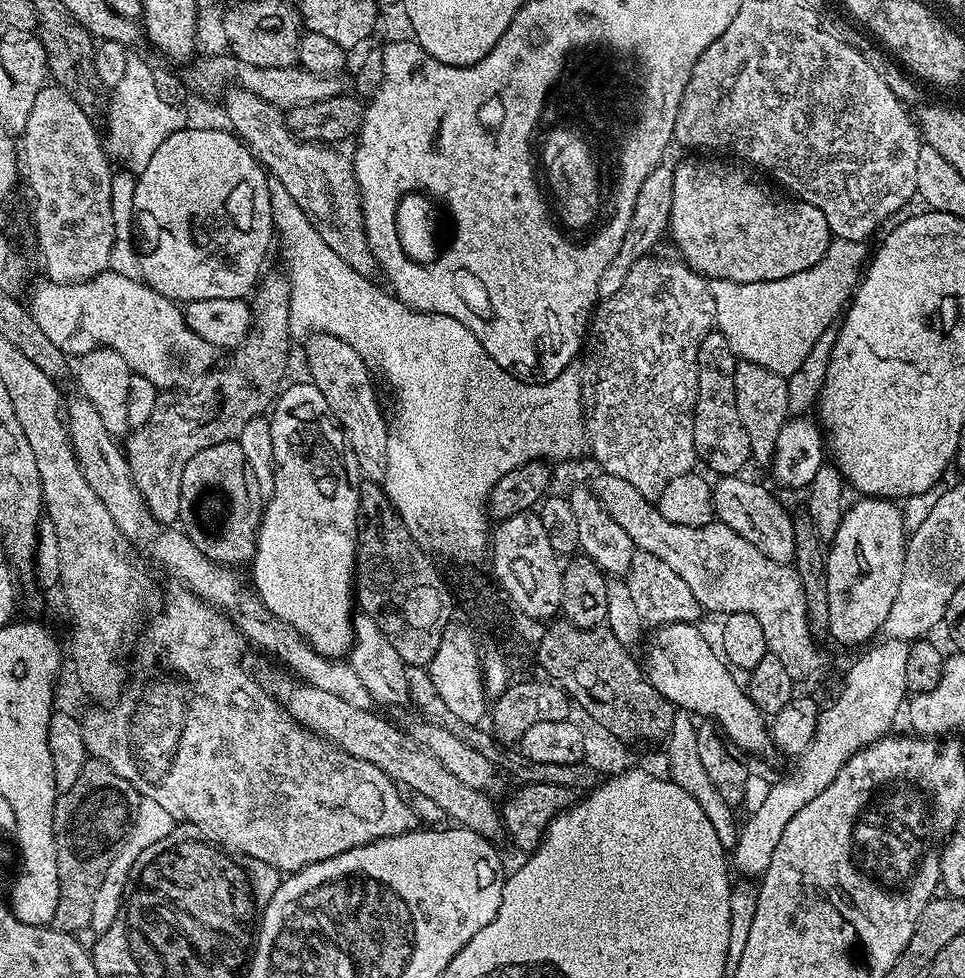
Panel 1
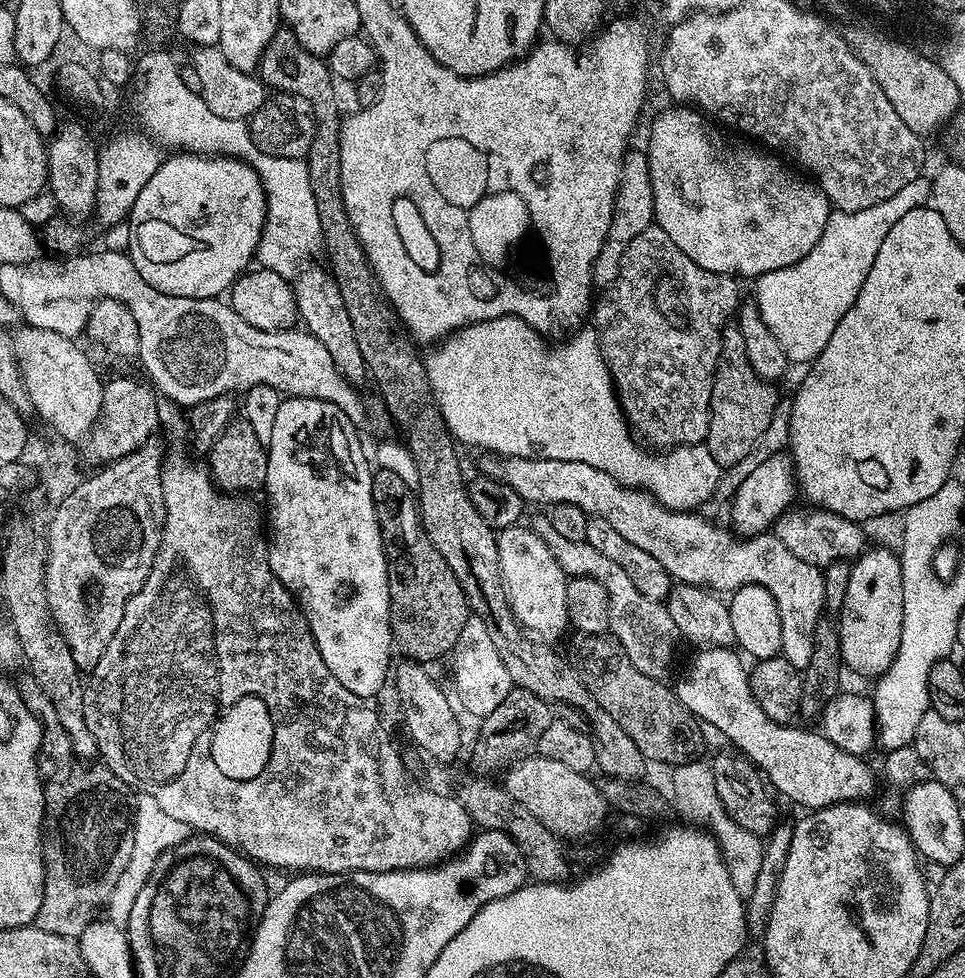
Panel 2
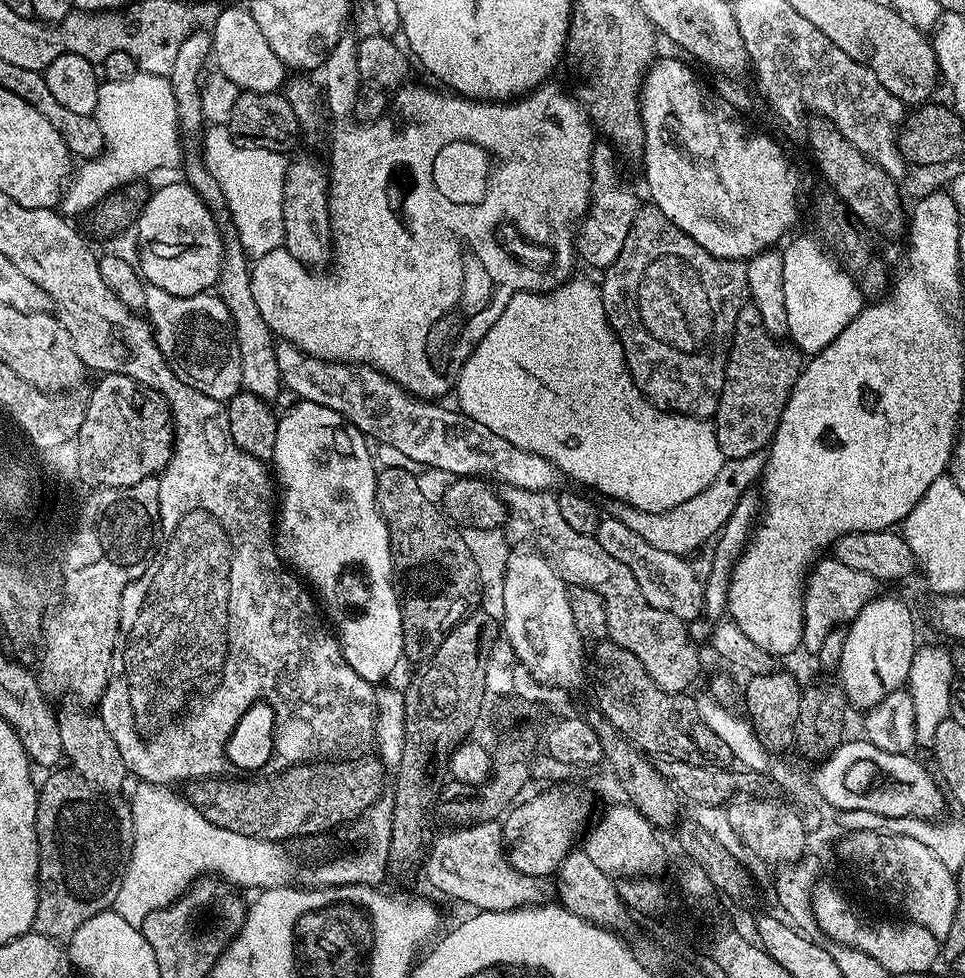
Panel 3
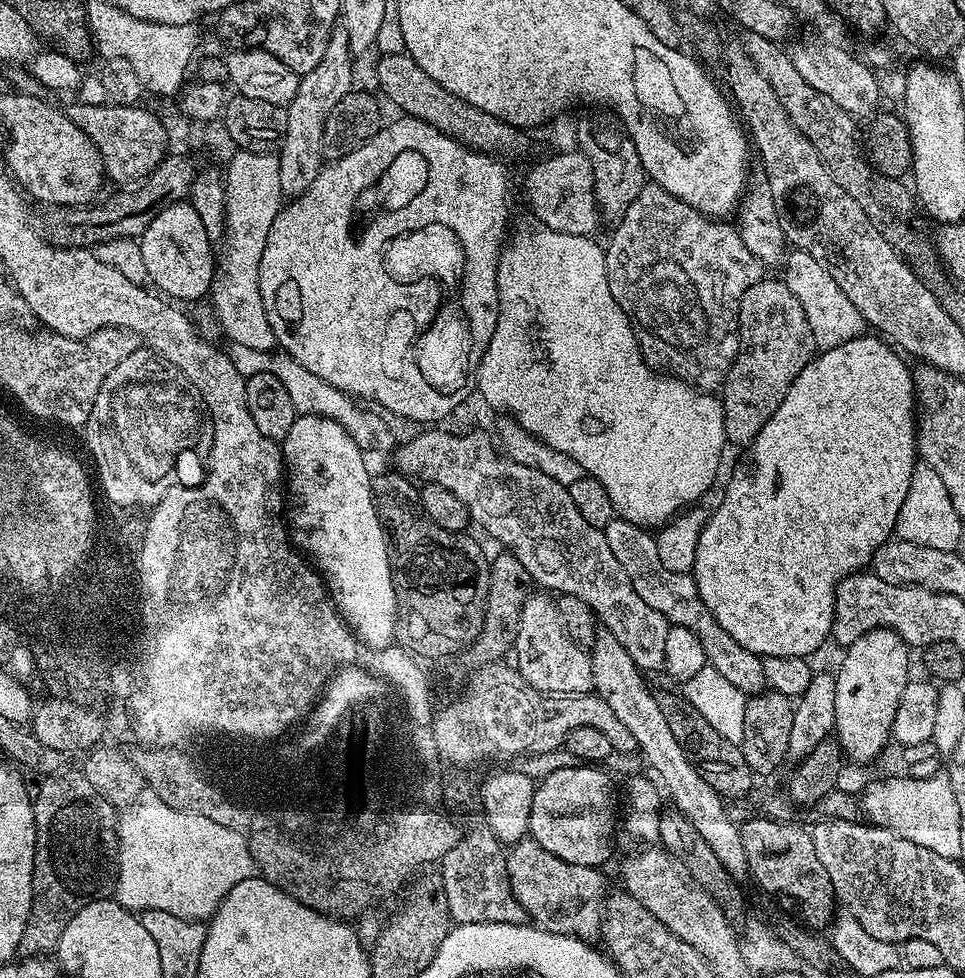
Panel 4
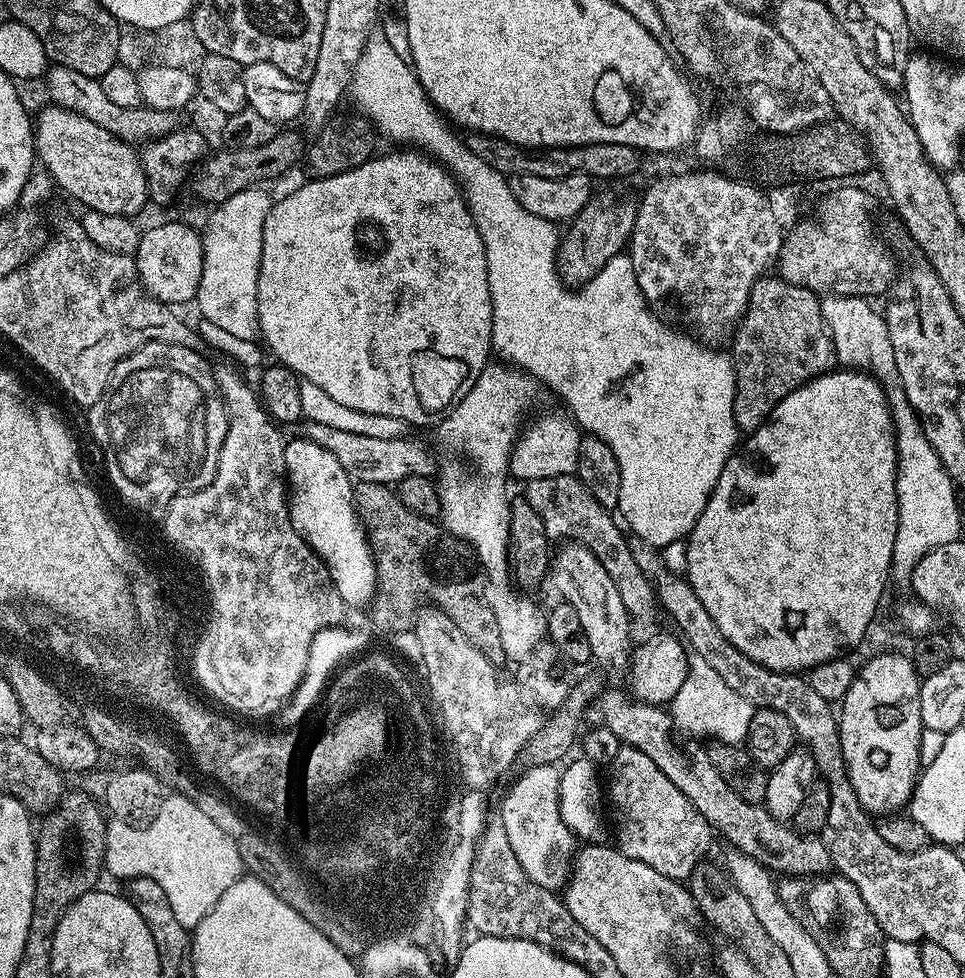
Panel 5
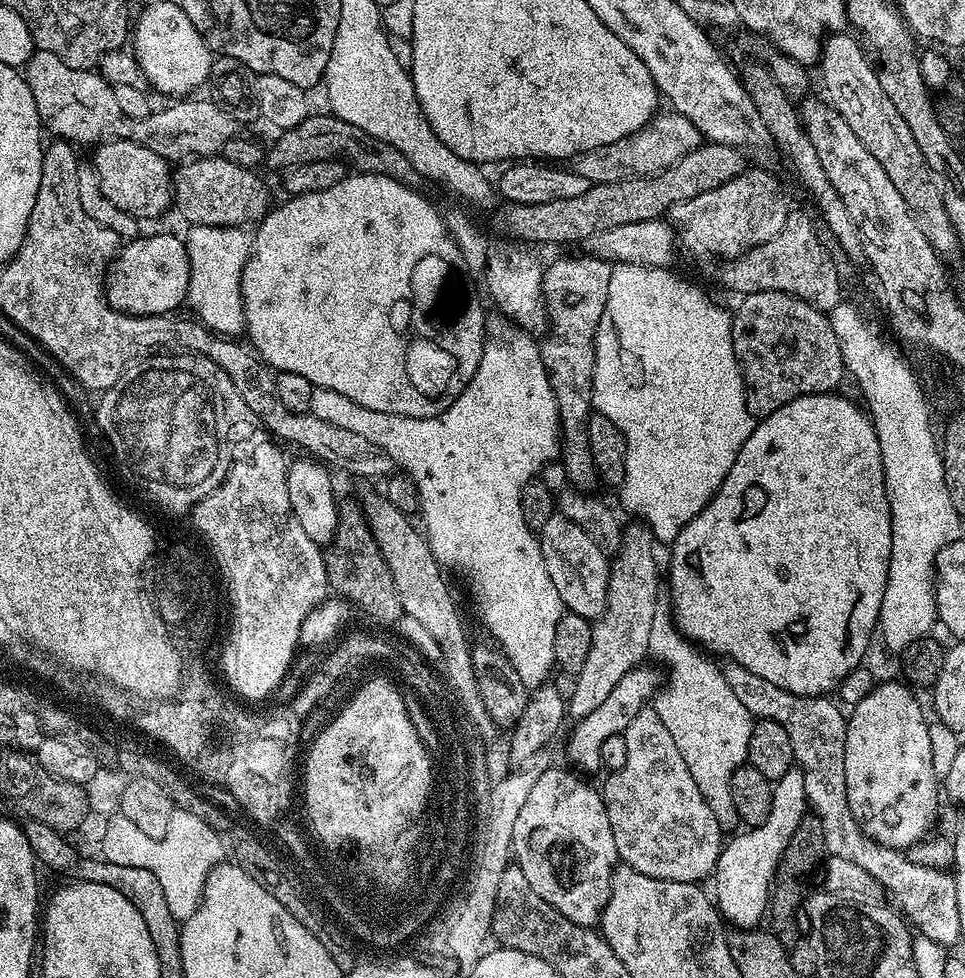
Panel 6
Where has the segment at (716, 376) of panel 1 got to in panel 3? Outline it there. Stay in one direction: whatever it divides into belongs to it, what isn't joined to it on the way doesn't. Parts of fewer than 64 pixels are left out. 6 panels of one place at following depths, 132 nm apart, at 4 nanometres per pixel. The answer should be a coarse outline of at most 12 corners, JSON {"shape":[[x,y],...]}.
{"shape":[[740,309],[714,417],[725,460],[771,445],[802,371]]}

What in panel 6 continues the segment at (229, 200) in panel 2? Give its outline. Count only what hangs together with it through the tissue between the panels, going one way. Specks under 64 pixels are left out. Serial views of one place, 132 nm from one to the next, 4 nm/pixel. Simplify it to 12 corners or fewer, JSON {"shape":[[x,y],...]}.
{"shape":[[176,236],[132,238],[104,277],[128,316],[167,316],[188,298]]}

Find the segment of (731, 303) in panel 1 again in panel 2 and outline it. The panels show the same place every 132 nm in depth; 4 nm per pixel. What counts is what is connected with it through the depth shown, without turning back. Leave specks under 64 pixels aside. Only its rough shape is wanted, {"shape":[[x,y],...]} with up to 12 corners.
{"shape":[[922,174],[866,210],[829,211],[806,258],[755,281],[793,365],[818,359],[882,238],[927,205]]}

